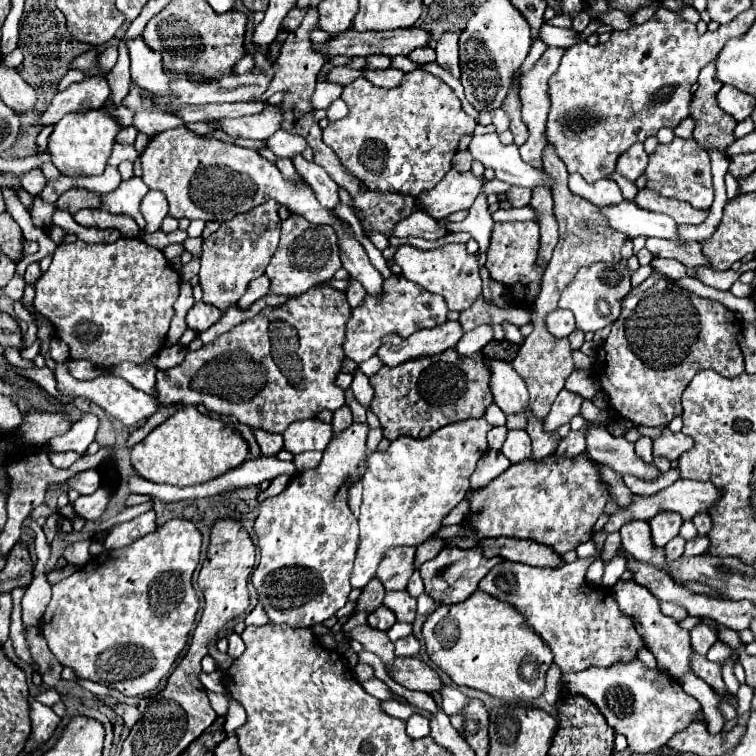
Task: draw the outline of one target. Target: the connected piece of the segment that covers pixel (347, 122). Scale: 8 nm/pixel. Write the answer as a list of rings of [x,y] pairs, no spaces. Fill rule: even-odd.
[[[426,70],[404,74],[396,88],[378,88],[364,78],[358,78],[344,86],[342,100],[348,104],[348,114],[342,120],[328,124],[322,130],[322,140],[340,158],[344,170],[358,178],[368,190],[410,194],[416,200],[424,190],[432,190],[444,178],[444,174],[452,168],[452,156],[458,150],[460,138],[464,134],[472,134],[476,126],[476,122],[460,108],[460,100],[454,92]]]

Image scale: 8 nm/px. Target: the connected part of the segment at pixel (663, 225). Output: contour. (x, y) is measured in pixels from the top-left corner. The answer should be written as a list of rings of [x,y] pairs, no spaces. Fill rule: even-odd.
[[[622,202],[612,208],[600,208],[608,218],[610,226],[628,234],[628,238],[636,236],[654,236],[672,240],[676,244],[684,244],[678,236],[678,224],[666,214],[656,214],[650,210],[642,210],[634,206],[634,202]]]

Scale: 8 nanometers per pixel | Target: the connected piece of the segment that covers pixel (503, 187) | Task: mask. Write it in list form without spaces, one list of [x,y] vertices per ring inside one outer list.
[[[494,178],[494,180],[486,182],[482,190],[484,190],[486,194],[490,194],[490,192],[494,192],[494,194],[506,194],[510,188],[512,188],[512,184],[508,184],[508,182],[500,182],[500,180]]]

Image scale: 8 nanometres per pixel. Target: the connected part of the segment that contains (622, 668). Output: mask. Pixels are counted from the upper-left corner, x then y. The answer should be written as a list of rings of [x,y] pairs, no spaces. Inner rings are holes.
[[[638,658],[628,664],[618,662],[608,668],[588,668],[576,674],[562,674],[562,684],[568,694],[588,698],[616,734],[626,736],[628,750],[640,754],[664,746],[676,732],[684,730],[700,710],[698,700],[688,696],[674,678],[668,678],[668,674],[658,668],[646,668]]]

